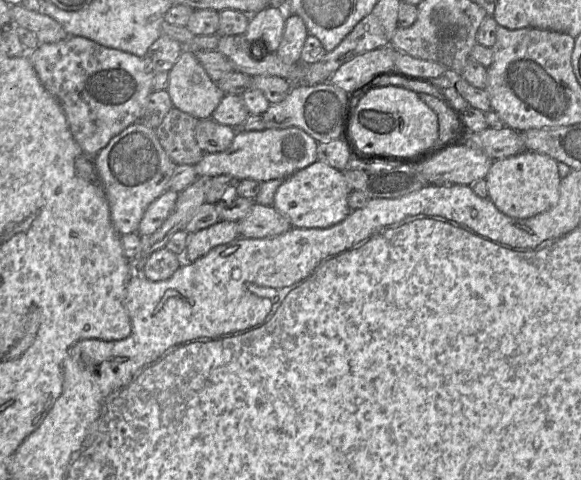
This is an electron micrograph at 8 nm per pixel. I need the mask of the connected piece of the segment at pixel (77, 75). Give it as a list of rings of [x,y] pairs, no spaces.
[[[69,36],[56,43],[38,44],[27,53],[39,81],[61,105],[73,138],[82,150],[90,155],[98,154],[114,136],[139,121],[149,95],[154,91],[155,72],[145,57],[104,47],[84,37]]]

